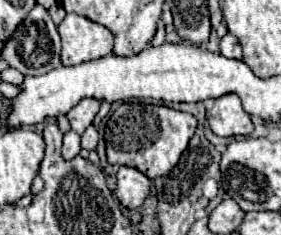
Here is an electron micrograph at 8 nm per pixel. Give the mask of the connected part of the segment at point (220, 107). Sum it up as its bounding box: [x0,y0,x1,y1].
[208,94,254,136]

